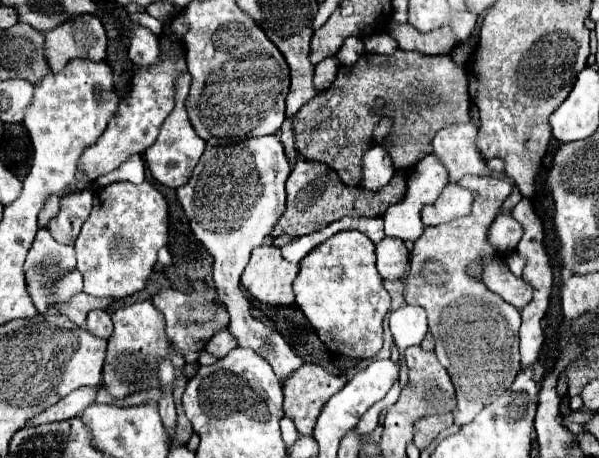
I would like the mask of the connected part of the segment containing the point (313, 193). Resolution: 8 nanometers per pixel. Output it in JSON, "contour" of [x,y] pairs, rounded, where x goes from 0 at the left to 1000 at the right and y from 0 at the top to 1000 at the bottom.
{"contour":[[[496,347],[482,391],[479,391],[479,456],[466,487],[459,491],[459,513],[469,509],[492,509],[492,513],[513,513],[523,504],[533,504],[546,496],[549,487],[576,474],[576,469],[609,469],[609,474],[636,474],[649,448],[666,443],[676,430],[679,413],[679,386],[673,378],[659,378],[656,391],[629,413],[616,417],[606,408],[583,408],[576,404],[566,382],[546,365],[543,356],[529,352],[513,352],[513,347]]]}

